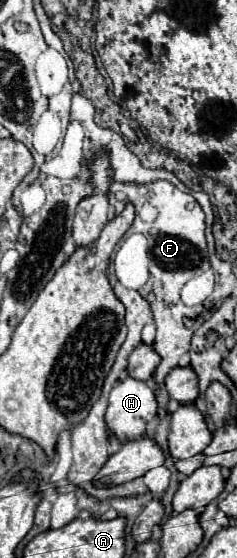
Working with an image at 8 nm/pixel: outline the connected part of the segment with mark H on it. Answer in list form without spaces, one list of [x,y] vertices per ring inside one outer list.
[[[127,377],[109,393],[105,423],[121,443],[127,443],[131,439],[141,439],[146,434],[148,421],[156,414],[155,393],[145,381]]]

